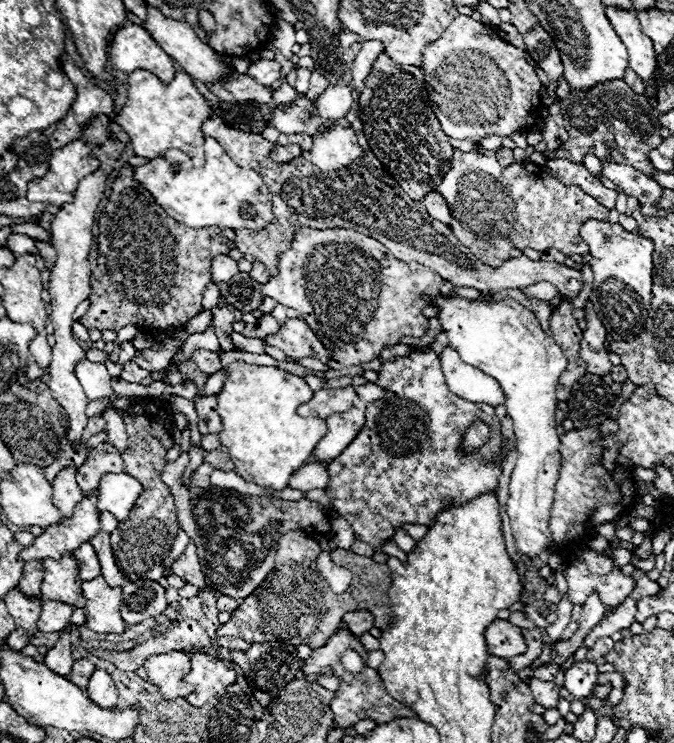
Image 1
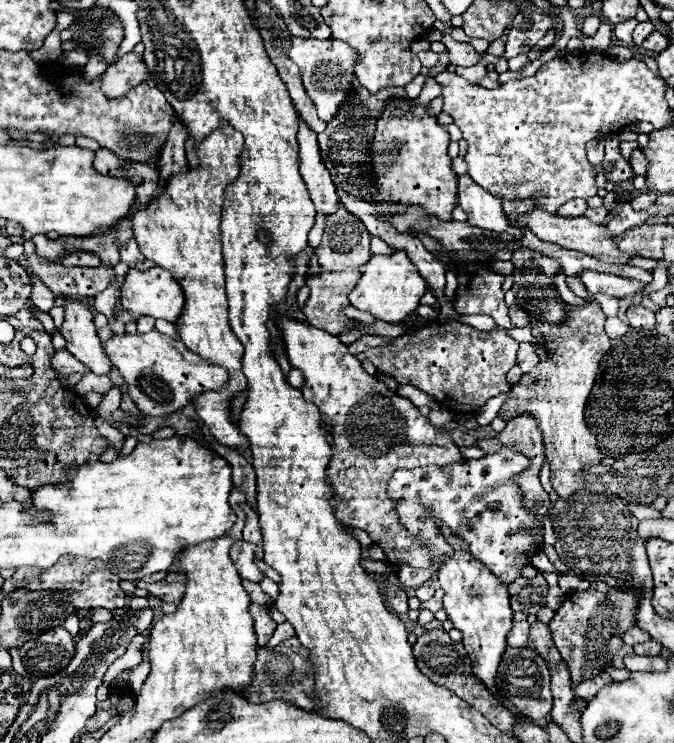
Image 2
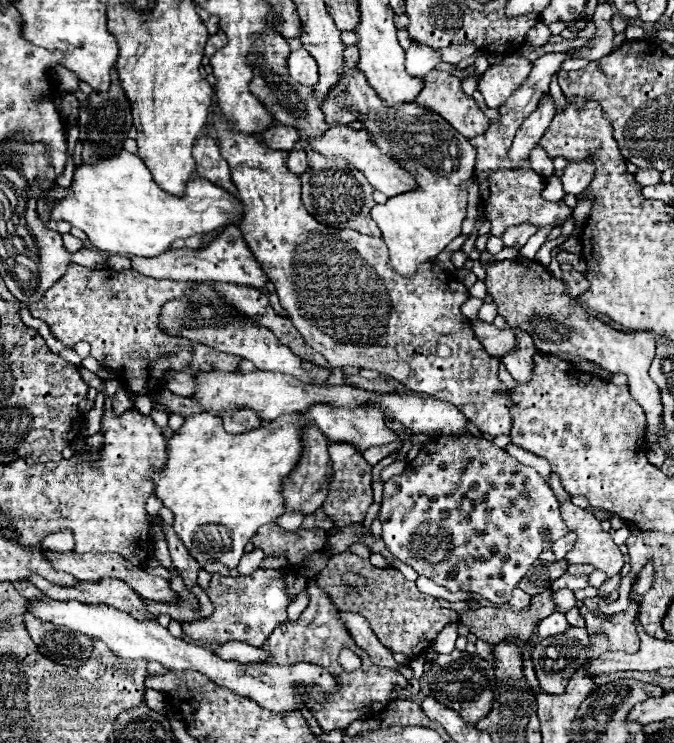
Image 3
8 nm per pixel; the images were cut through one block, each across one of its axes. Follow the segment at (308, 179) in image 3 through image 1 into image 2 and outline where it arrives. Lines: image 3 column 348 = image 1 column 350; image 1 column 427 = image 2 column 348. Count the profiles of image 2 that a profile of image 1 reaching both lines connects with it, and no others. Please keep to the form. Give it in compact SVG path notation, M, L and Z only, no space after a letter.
M338 202L338 210L334 214L330 214L326 218L326 228L324 228L324 236L322 236L322 242L320 246L316 248L316 258L318 258L318 264L324 268L324 270L344 270L348 266L362 266L370 260L370 234L368 230L364 228L364 224L354 216L350 214L342 202Z

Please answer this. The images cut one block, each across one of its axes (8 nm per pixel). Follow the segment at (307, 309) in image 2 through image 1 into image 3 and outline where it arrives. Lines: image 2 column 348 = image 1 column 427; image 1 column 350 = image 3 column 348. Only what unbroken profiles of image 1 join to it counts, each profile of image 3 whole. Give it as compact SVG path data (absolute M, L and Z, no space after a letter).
M218 110L214 114L214 128L218 132L220 152L230 164L238 198L246 206L246 214L240 222L244 240L262 270L268 274L270 282L276 286L282 308L288 312L288 318L306 344L318 350L318 354L322 354L332 368L358 366L378 370L402 382L408 390L454 404L482 432L492 436L510 434L512 402L506 396L508 388L498 378L498 358L482 350L482 344L472 332L470 320L466 320L460 312L460 306L470 298L468 288L436 262L422 264L414 278L398 276L386 264L388 250L382 238L364 236L354 230L326 228L306 212L300 200L300 178L286 168L288 156L284 150L270 150L262 146L258 134L246 136L230 130L230 126L218 116Z

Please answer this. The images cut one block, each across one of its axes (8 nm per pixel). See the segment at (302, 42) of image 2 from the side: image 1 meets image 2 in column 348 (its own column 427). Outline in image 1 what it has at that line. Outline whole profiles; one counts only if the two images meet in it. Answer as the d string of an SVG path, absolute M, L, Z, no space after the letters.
M460 14L456 22L452 22L446 28L442 38L424 48L422 62L424 62L422 70L426 76L426 90L430 94L434 114L440 120L442 130L450 138L480 142L482 138L492 134L504 138L510 136L512 132L528 130L532 124L536 124L538 108L542 104L540 100L542 84L538 80L538 74L526 62L520 48L502 40L492 28L484 26L482 22L476 22L470 16Z

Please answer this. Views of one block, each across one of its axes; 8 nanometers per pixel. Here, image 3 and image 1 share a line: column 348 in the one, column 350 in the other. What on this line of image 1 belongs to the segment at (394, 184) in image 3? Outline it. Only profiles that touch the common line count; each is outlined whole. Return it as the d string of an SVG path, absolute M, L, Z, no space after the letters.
M334 126L326 134L318 134L314 138L314 148L310 152L304 152L302 156L308 158L312 164L316 164L320 170L332 172L352 164L364 154L366 152L358 144L352 128Z

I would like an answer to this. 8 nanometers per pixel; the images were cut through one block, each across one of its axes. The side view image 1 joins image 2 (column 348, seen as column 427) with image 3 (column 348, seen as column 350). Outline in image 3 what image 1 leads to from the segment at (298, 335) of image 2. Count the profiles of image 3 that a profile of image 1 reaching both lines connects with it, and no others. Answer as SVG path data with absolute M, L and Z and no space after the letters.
M330 442L328 452L330 452L334 474L332 474L328 498L322 504L322 510L328 514L328 518L334 522L336 528L346 528L346 526L352 526L354 522L360 524L366 516L368 506L372 504L372 496L370 496L372 466L362 460L362 452L354 450L354 446L346 446L346 444L340 444L340 442Z

